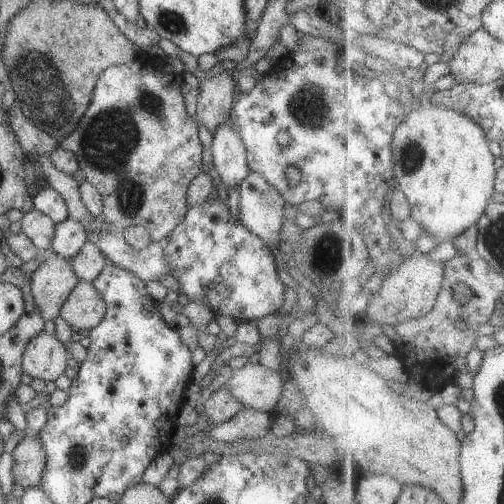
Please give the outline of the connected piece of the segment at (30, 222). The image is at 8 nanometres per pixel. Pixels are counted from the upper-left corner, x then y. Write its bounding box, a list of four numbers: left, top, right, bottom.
[20,209,54,254]

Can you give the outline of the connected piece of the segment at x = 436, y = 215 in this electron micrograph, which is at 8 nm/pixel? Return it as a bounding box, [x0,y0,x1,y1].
[392,99,499,242]

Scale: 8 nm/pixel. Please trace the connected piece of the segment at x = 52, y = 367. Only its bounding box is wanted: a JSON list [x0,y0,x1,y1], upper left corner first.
[22,331,69,381]

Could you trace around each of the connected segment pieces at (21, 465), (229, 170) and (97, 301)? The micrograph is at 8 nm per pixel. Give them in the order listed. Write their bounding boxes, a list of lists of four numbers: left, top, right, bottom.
[[10,437,46,490],[210,118,250,192],[60,279,106,331]]

